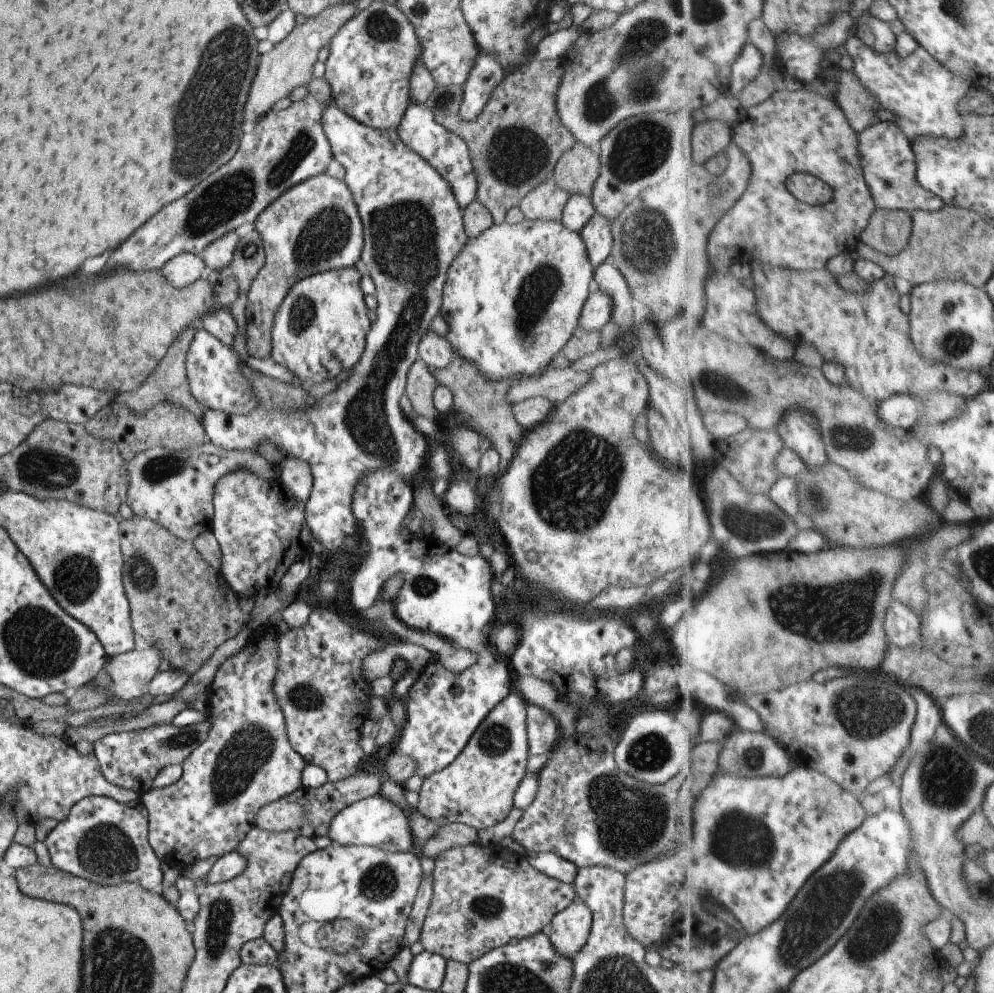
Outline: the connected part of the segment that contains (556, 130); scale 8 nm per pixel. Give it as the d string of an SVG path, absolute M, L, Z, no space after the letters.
M531 59L513 72L503 77L503 80L493 89L481 112L470 121L461 120L458 114L443 115L434 118L447 130L461 137L467 145L472 158L472 167L476 176L476 198L487 207L495 225L504 222L505 213L539 183L550 179L551 172L560 156L575 143L572 132L560 121L555 104L555 95L564 68L559 59Z

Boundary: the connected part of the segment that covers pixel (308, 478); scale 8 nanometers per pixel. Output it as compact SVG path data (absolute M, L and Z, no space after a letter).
M283 459L277 463L279 482L290 490L295 501L305 502L313 484L311 466L301 459Z

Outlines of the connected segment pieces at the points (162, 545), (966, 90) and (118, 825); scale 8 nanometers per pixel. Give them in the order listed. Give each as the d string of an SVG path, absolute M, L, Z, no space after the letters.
M132 515L118 522L118 529L122 556L121 580L128 600L133 634L142 636L147 645L155 645L162 659L167 659L173 669L186 670L191 676L219 644L233 638L245 625L247 615L238 605L238 595L228 587L220 571L199 556L192 541L173 536L153 519Z
M857 36L851 37L844 47L854 61L853 70L860 81L882 102L885 110L895 115L894 121L912 142L918 136L959 138L965 134L957 102L971 94L972 84L963 75L952 71L921 46L903 58L895 52L877 52Z
M95 795L78 800L67 818L57 821L42 842L48 850L51 866L63 872L96 885L132 882L145 890L161 893L162 863L149 846L147 833L147 811L141 800L124 804Z

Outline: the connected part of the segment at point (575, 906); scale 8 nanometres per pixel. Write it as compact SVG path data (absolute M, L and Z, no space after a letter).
M577 900L554 914L546 929L554 951L572 962L574 954L579 952L587 940L590 922L590 910Z

